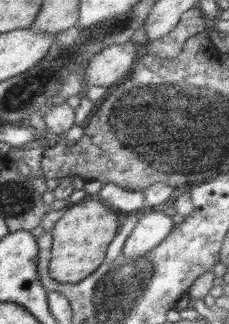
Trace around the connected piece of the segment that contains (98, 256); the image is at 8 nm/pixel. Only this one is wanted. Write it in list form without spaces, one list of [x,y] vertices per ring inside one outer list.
[[[102,200],[80,201],[65,210],[50,232],[53,245],[51,258],[48,260],[49,275],[59,283],[77,283],[90,276],[105,262],[107,248],[122,223],[120,216],[122,215],[118,211]]]

